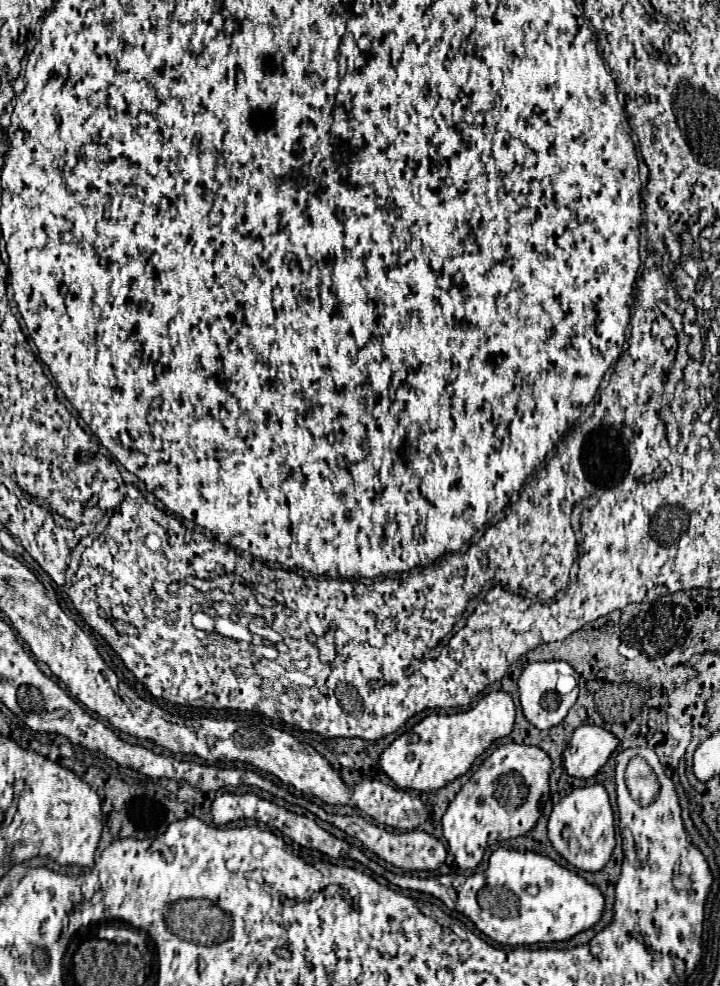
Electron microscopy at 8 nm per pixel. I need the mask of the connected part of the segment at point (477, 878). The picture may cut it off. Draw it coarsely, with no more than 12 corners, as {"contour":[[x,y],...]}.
{"contour":[[499,847],[471,877],[395,875],[503,945],[569,941],[605,911],[597,885]]}

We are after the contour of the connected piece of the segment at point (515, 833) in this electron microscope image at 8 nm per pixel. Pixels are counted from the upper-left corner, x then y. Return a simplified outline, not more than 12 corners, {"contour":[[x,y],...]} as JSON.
{"contour":[[505,743],[441,821],[461,869],[527,835],[551,757]]}

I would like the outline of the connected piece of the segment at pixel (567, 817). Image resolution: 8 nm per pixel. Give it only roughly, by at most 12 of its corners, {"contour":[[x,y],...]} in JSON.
{"contour":[[603,785],[573,789],[549,817],[557,853],[601,871],[615,849]]}

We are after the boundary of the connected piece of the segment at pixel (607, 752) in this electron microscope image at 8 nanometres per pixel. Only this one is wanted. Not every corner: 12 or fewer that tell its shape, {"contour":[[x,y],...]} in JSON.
{"contour":[[581,725],[563,751],[571,777],[593,777],[619,747],[597,725]]}

